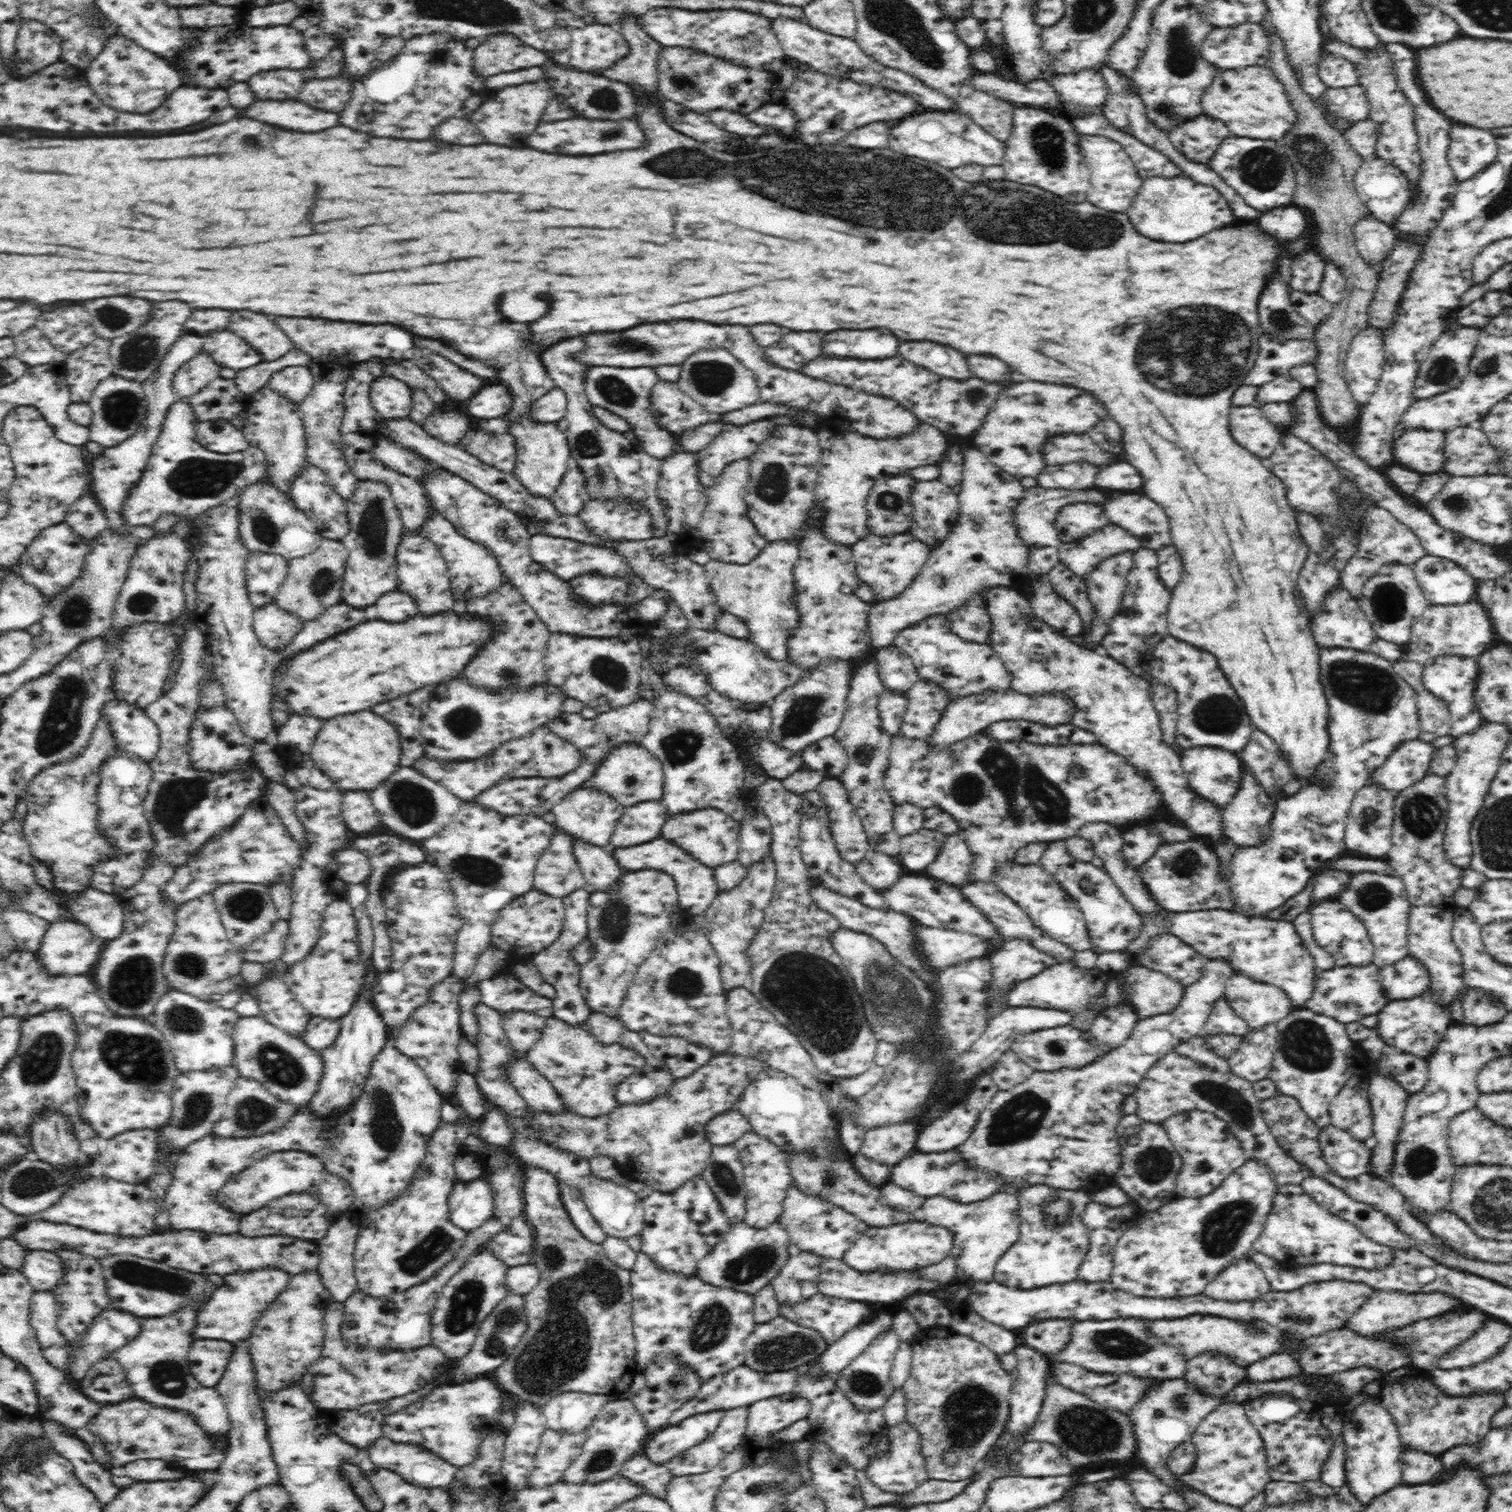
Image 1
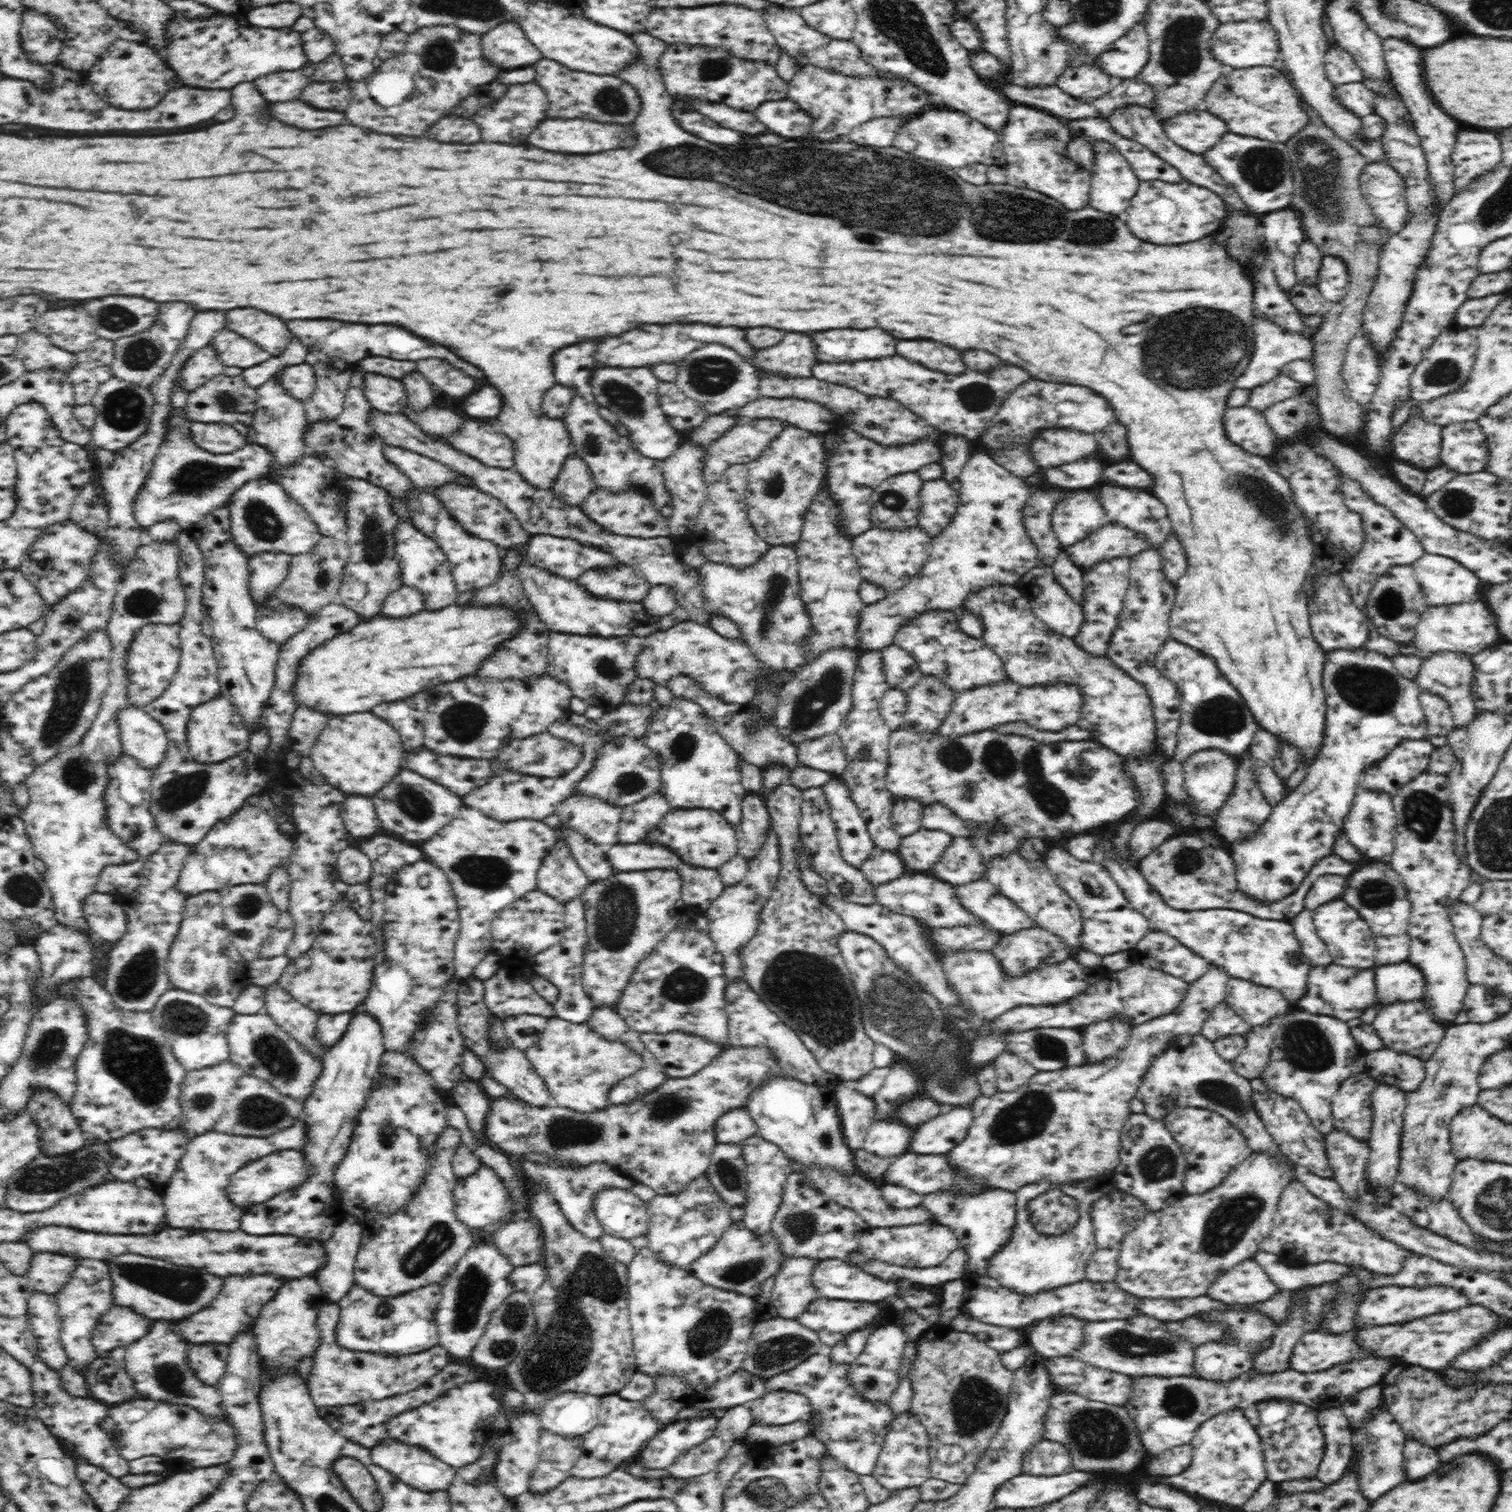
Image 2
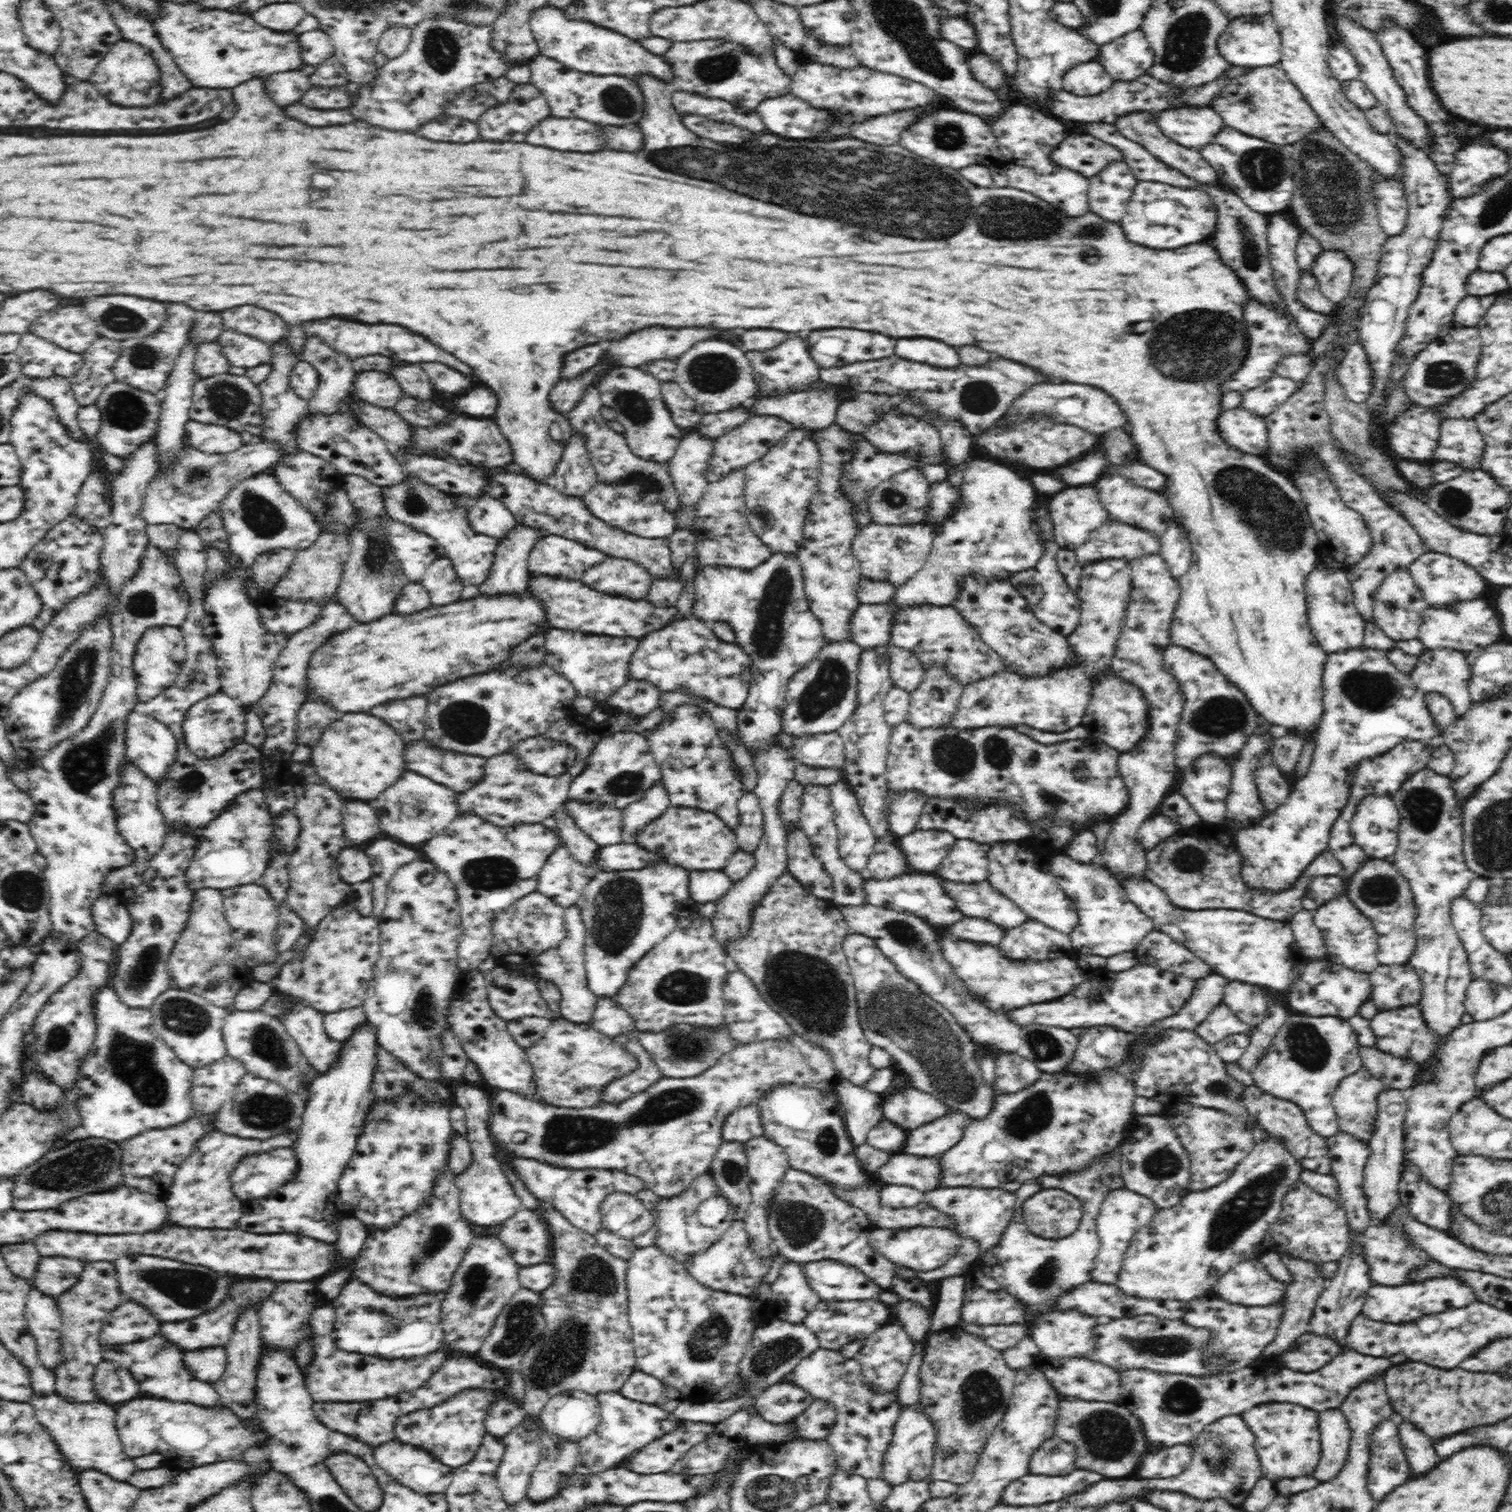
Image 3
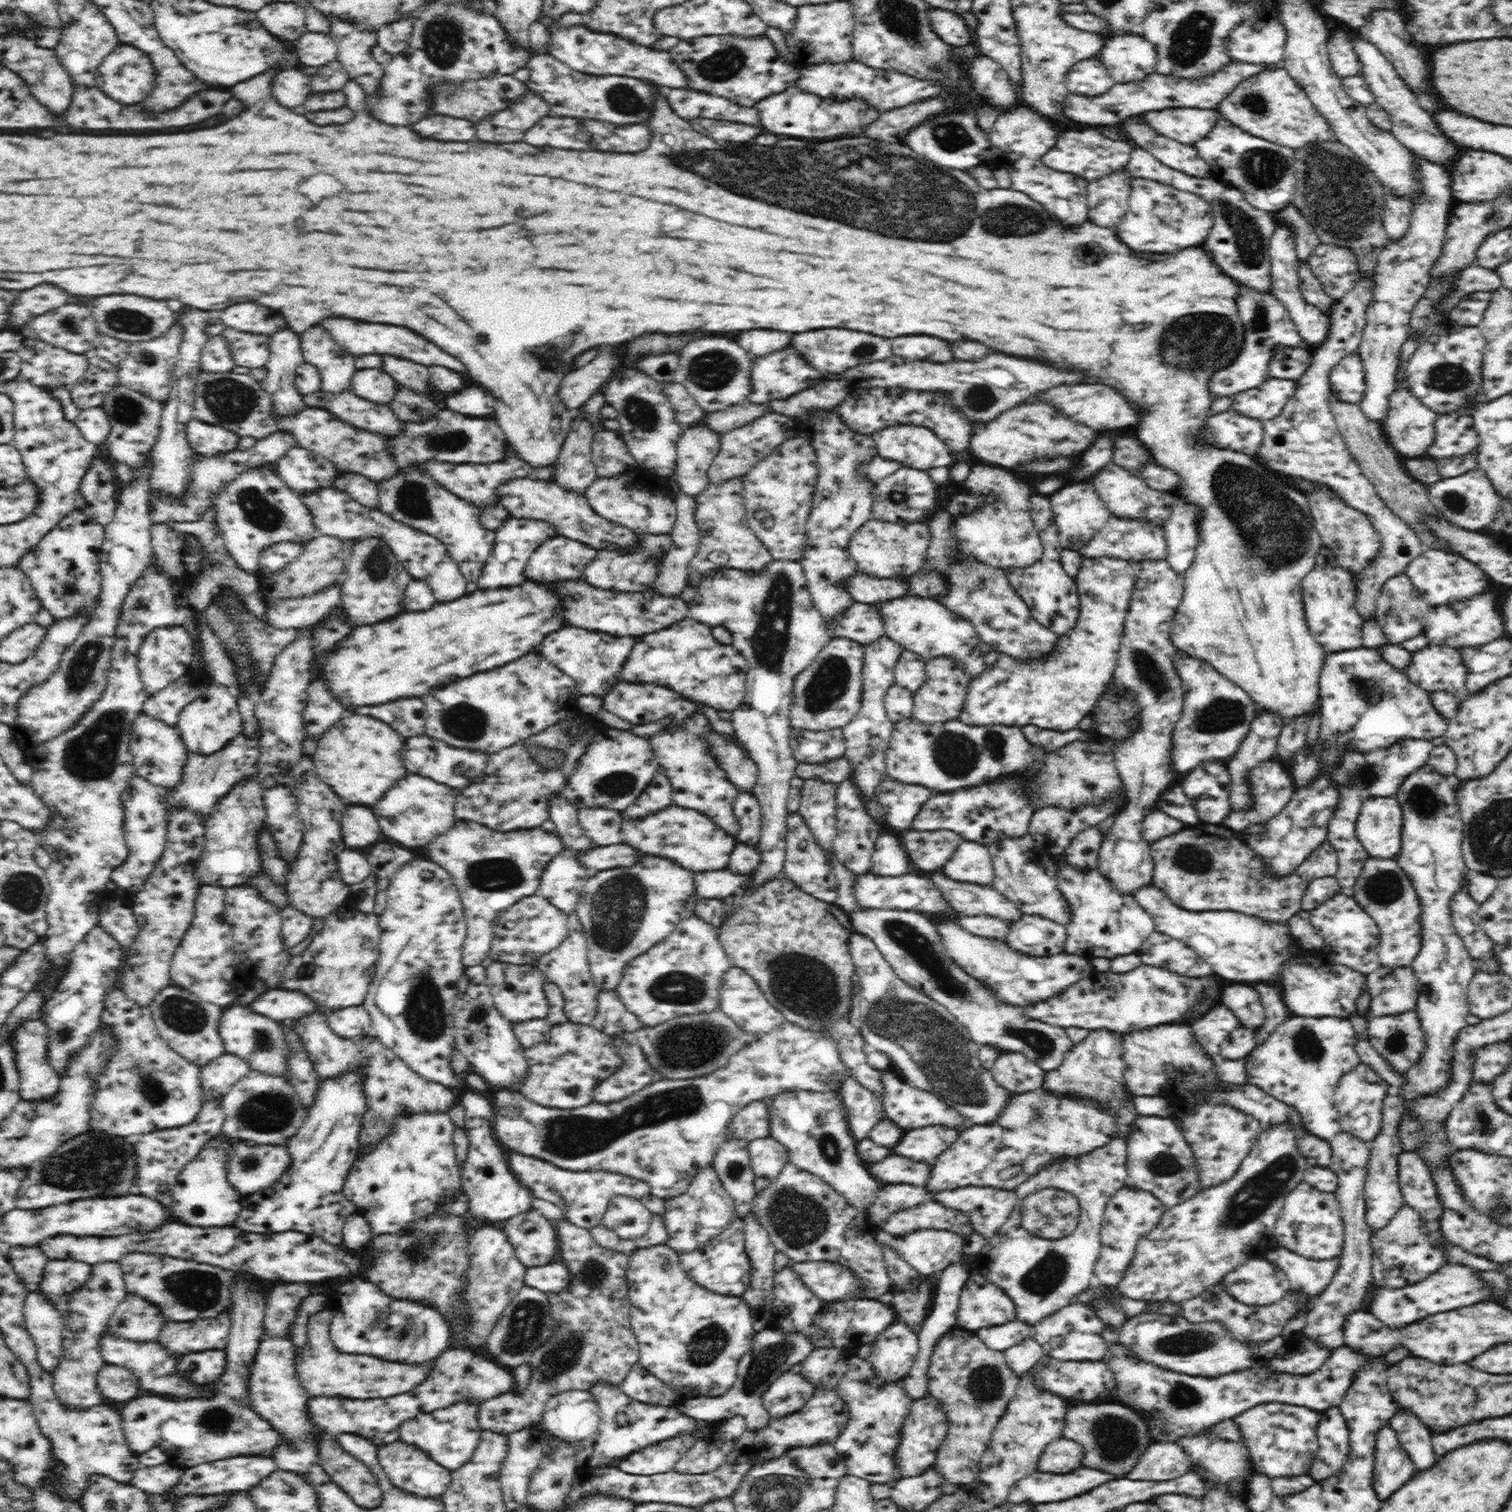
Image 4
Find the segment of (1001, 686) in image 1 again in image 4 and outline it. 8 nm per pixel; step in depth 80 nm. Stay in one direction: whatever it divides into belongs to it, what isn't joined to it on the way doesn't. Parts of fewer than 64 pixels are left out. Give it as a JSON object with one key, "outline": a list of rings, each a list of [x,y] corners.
{"outline":[[[904,596],[878,602],[876,607],[884,618],[882,621],[884,621],[886,635],[903,646],[905,650],[919,654],[926,661],[947,656],[959,662],[964,672],[976,677],[990,666],[994,666],[1001,656],[993,646],[981,640],[970,621],[964,620],[938,601],[917,596]]]}

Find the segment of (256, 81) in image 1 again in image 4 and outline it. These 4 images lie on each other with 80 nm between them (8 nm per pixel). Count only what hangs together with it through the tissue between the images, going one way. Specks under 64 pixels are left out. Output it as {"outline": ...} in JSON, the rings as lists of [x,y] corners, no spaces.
{"outline":[[[282,70],[274,76],[272,96],[282,106],[294,108],[300,106],[310,90],[310,78],[298,70]]]}

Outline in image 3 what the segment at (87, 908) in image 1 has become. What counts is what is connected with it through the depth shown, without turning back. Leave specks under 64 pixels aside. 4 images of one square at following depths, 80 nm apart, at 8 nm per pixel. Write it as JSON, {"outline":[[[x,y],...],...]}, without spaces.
{"outline":[[[102,894],[92,904],[95,930],[117,945],[127,941],[132,930],[131,914],[116,896]]]}

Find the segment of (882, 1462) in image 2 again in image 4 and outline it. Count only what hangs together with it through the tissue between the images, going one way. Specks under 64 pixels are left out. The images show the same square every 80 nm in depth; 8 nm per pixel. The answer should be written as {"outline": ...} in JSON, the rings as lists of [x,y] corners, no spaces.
{"outline":[[[931,1396],[915,1400],[910,1407],[909,1413],[904,1417],[901,1426],[901,1441],[894,1452],[894,1462],[901,1478],[920,1476],[928,1468],[933,1468],[935,1456],[940,1446],[944,1444],[944,1437],[948,1425],[941,1404]]]}

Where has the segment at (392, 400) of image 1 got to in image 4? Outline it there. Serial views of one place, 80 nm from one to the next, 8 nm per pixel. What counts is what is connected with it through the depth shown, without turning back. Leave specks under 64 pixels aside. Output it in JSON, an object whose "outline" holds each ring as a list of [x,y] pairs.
{"outline":[[[378,368],[358,370],[352,378],[351,386],[350,390],[354,390],[356,396],[376,404],[388,405],[396,396],[396,382],[392,380],[390,374]]]}

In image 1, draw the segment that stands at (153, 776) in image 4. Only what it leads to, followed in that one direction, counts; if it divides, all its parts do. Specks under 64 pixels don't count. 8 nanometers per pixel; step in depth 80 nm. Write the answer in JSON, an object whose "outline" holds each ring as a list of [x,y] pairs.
{"outline":[[[116,699],[104,704],[101,716],[108,719],[119,749],[144,762],[156,758],[160,730],[143,709]]]}

